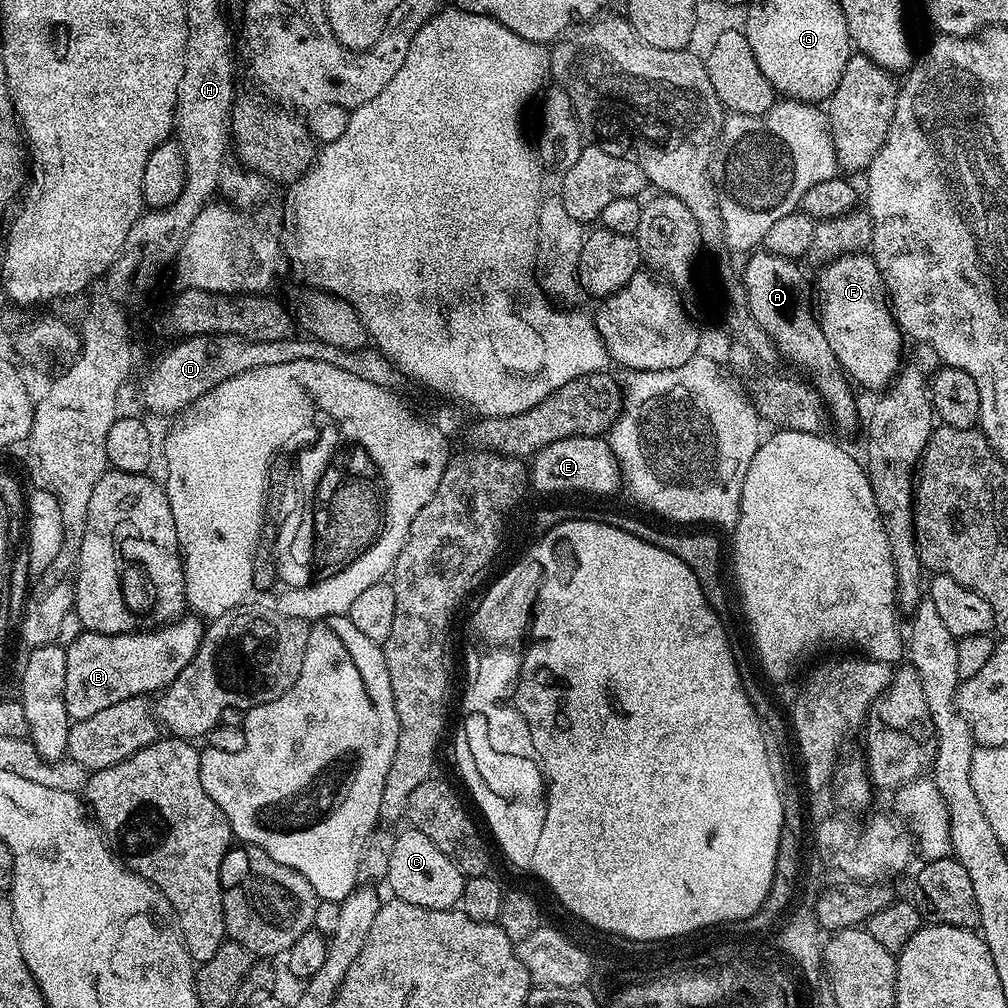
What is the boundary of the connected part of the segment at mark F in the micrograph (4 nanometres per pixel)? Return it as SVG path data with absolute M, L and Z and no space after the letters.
M867 251L851 252L845 256L836 256L821 268L824 269L821 270L816 284L814 280L814 304L818 309L822 334L826 334L830 350L834 350L834 358L857 385L860 383L864 388L877 388L877 390L887 388L892 382L892 377L902 367L902 359L900 360L902 333L895 316L890 311L884 279L880 276L876 261Z

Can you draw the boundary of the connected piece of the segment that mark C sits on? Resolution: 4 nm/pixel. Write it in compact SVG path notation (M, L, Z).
M411 826L405 827L404 833L396 836L394 846L390 850L390 866L386 884L392 887L391 895L402 902L410 902L414 906L422 906L430 910L446 910L459 905L460 895L464 889L466 877L422 834Z

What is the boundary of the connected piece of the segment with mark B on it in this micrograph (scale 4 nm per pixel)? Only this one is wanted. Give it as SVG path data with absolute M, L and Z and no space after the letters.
M185 614L171 624L142 632L111 636L81 631L81 636L66 648L64 701L69 721L90 718L90 714L98 714L98 710L106 710L114 706L114 702L148 696L167 688L200 649L205 627L205 621L199 615Z

